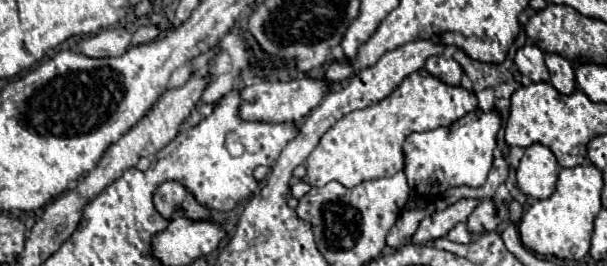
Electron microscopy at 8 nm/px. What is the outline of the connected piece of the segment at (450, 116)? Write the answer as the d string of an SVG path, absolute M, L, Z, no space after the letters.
M425 69L415 71L409 77L405 77L401 85L383 101L359 111L351 111L345 117L341 117L321 137L319 145L305 161L307 173L303 181L313 187L323 187L329 181L339 181L345 187L355 187L357 183L369 179L395 175L397 171L403 171L405 157L401 145L409 133L431 131L441 125L455 123L457 119L475 109L475 93L463 87L451 87Z

